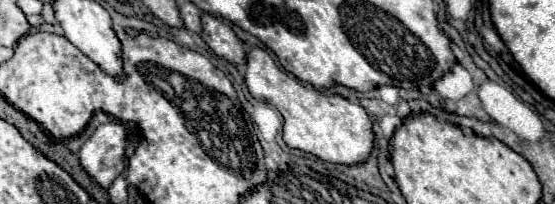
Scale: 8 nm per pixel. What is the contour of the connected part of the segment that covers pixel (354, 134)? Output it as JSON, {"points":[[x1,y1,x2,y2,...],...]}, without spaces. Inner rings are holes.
{"points":[[251,47,247,51,245,63,245,83,249,93,273,105,281,111,283,123,283,141,293,147,317,155,323,161,331,163,361,163,367,159,373,147,373,131,371,119,359,103,351,103,341,95,325,95,315,91,309,85,303,85,295,77,289,77,283,69,275,65,271,55,259,47]]}

